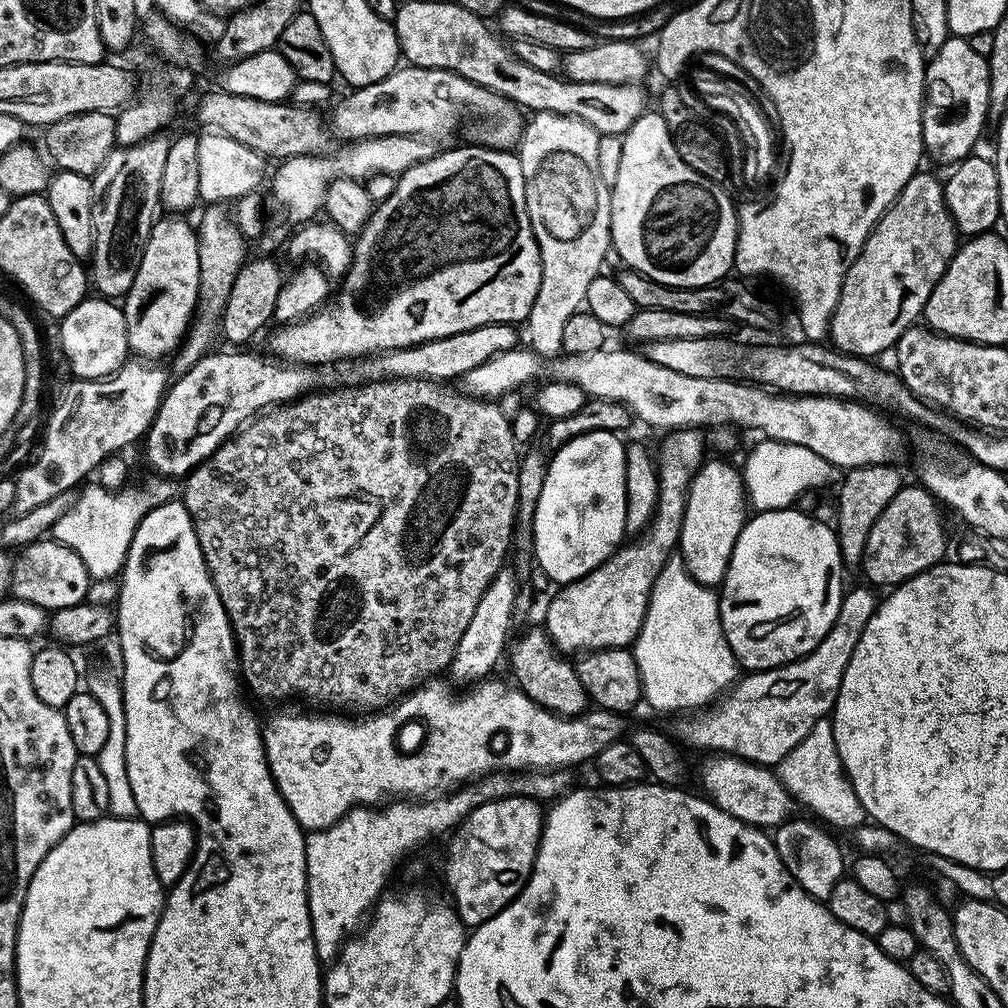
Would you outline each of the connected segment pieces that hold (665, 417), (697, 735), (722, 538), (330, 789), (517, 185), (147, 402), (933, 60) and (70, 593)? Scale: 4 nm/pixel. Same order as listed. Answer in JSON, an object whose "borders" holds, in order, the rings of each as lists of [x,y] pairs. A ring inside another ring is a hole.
{"borders":[[[[605,346],[594,350],[594,354],[582,354],[581,356],[570,356],[561,354],[551,361],[552,373],[551,379],[561,380],[562,382],[570,382],[574,386],[578,386],[584,392],[585,397],[595,398],[597,400],[606,400],[609,405],[625,404],[638,419],[644,424],[649,424],[652,428],[664,428],[663,430],[675,430],[677,428],[700,428],[704,424],[720,424],[716,426],[735,426],[740,428],[757,428],[769,440],[777,440],[778,442],[786,442],[794,446],[806,446],[806,450],[814,450],[814,454],[818,454],[824,459],[825,465],[832,466],[837,464],[840,470],[849,468],[861,468],[862,466],[870,466],[871,464],[892,464],[904,452],[904,440],[900,437],[900,432],[888,420],[883,420],[878,416],[871,407],[865,406],[863,403],[854,400],[845,400],[839,396],[789,396],[787,394],[773,394],[769,389],[763,386],[757,386],[751,382],[741,382],[736,378],[690,378],[690,374],[678,374],[678,370],[670,370],[666,366],[658,366],[658,362],[650,362],[639,351],[631,352],[628,348],[611,348]]],[[[849,587],[845,591],[834,626],[830,626],[826,638],[818,642],[813,652],[793,664],[741,675],[707,708],[677,719],[680,721],[674,731],[675,739],[681,745],[697,748],[700,754],[737,756],[765,766],[779,764],[790,750],[794,750],[794,746],[798,746],[798,742],[802,742],[802,738],[806,738],[806,734],[810,734],[818,721],[831,713],[836,704],[842,674],[846,674],[846,662],[850,662],[850,654],[854,654],[854,646],[858,646],[858,638],[862,638],[862,630],[866,630],[866,622],[870,622],[878,603],[878,596],[872,593],[875,591],[863,587]]],[[[711,460],[701,464],[692,473],[678,554],[684,560],[686,570],[698,583],[715,589],[724,582],[734,542],[738,542],[738,534],[749,519],[750,508],[746,503],[741,469],[724,460]]],[[[433,678],[395,704],[356,719],[344,714],[307,716],[304,712],[276,712],[268,721],[263,721],[264,753],[270,774],[301,829],[308,832],[326,830],[357,806],[380,806],[401,798],[415,802],[455,792],[473,780],[497,771],[501,765],[505,771],[512,772],[514,760],[522,760],[526,732],[532,732],[534,724],[538,728],[538,712],[540,764],[537,771],[566,770],[582,762],[589,763],[606,746],[619,744],[625,739],[625,717],[619,712],[592,708],[580,716],[558,716],[538,706],[515,686],[512,694],[528,702],[536,710],[536,716],[532,718],[530,708],[524,712],[524,704],[516,702],[510,706],[510,710],[498,714],[500,729],[494,728],[496,718],[492,712],[488,712],[488,704],[484,704],[484,700],[480,700],[480,704],[472,700],[472,704],[464,704],[464,712],[456,712],[456,708],[452,708],[452,701],[458,697],[457,693],[452,690],[451,683],[443,684],[442,681]],[[407,720],[424,720],[428,727],[424,740],[428,745],[410,756],[402,756],[396,752],[396,731]],[[490,734],[508,738],[501,764],[499,754],[492,752],[494,741]]],[[[487,146],[476,148],[452,148],[449,152],[437,151],[429,160],[418,162],[396,177],[393,193],[385,201],[377,203],[372,216],[364,224],[364,229],[355,237],[352,244],[352,263],[339,281],[340,293],[327,306],[321,307],[302,320],[277,327],[272,336],[271,351],[285,362],[298,364],[331,364],[337,360],[363,358],[381,352],[393,352],[396,348],[412,348],[415,344],[425,344],[427,340],[446,338],[450,334],[462,334],[487,324],[511,324],[527,321],[538,295],[542,278],[540,251],[535,232],[530,226],[530,214],[526,210],[526,186],[522,178],[520,157],[515,151],[501,150]]],[[[144,358],[129,359],[119,368],[113,376],[102,380],[73,379],[68,393],[60,400],[60,405],[52,412],[48,420],[48,433],[44,436],[44,449],[40,457],[33,464],[28,464],[20,473],[14,476],[16,482],[15,515],[21,516],[34,506],[42,506],[42,502],[50,502],[50,498],[58,498],[58,494],[73,491],[79,480],[84,480],[93,475],[100,463],[107,456],[123,453],[127,444],[132,444],[136,439],[147,433],[152,427],[152,420],[164,401],[164,393],[170,387],[170,375],[164,368],[159,368],[159,363],[149,362]]],[[[949,35],[947,42],[941,46],[937,52],[927,61],[924,69],[924,113],[922,114],[922,138],[924,139],[925,153],[930,157],[933,156],[940,164],[948,164],[947,166],[955,166],[960,161],[965,160],[967,156],[973,155],[976,143],[980,140],[980,135],[984,132],[984,123],[989,123],[988,99],[990,98],[990,70],[985,56],[977,54],[977,52],[968,45],[967,39],[962,36]]],[[[51,538],[35,540],[19,549],[12,565],[11,595],[22,602],[34,602],[45,610],[85,603],[90,577],[82,558]]]]}

